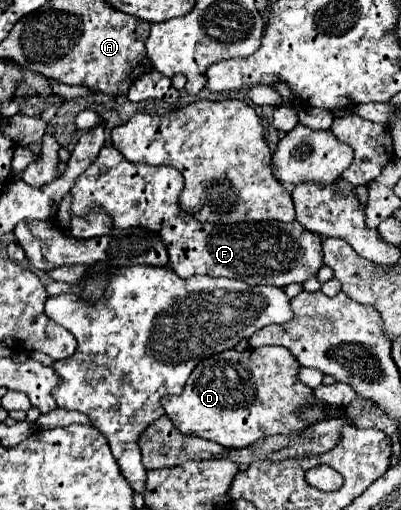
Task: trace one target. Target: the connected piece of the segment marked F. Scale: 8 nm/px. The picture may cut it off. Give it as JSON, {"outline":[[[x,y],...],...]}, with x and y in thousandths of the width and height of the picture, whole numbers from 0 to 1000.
{"outline":[[[257,286],[237,318],[187,353],[177,369],[177,416],[192,424],[222,420],[232,408],[257,408],[267,424],[282,431],[287,451],[317,451],[317,447],[362,447],[382,459],[392,459],[421,494],[426,525],[451,545],[476,545],[491,537],[516,541],[556,541],[556,545],[586,545],[606,549],[626,561],[636,557],[666,557],[711,565],[726,553],[756,557],[771,541],[791,537],[805,522],[805,486],[800,467],[781,455],[771,455],[761,443],[736,435],[596,435],[596,439],[556,439],[551,447],[531,435],[496,435],[476,420],[461,420],[446,404],[446,384],[456,373],[456,345],[426,325],[372,325],[372,322],[342,322],[322,318],[287,286]]]}

